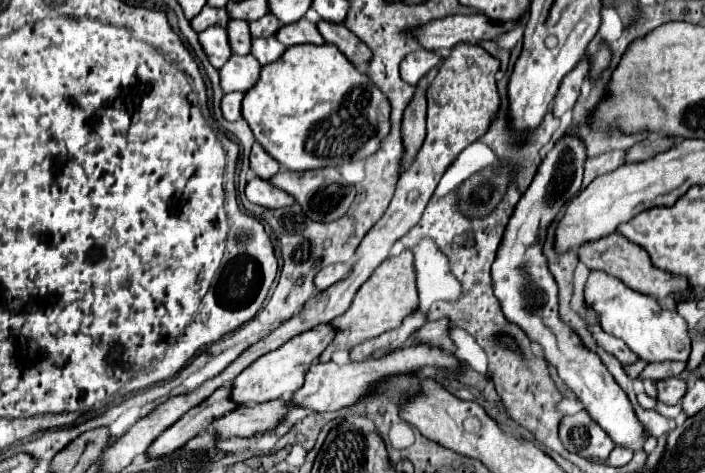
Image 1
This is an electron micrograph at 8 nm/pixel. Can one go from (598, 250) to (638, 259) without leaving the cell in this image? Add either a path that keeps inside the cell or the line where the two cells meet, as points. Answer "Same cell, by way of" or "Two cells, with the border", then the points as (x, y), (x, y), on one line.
Same cell, by way of (603, 245)

